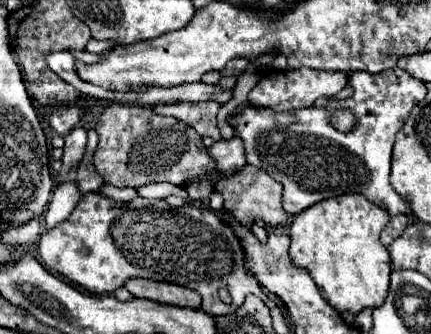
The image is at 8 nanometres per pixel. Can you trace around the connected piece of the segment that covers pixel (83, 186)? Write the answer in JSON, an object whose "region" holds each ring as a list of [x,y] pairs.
{"region":[[[94,129],[88,131],[88,147],[86,147],[86,155],[78,167],[78,189],[80,193],[90,193],[90,191],[98,191],[104,183],[102,177],[96,175],[96,169],[92,165],[92,151],[94,145],[98,143],[98,133]]]}

